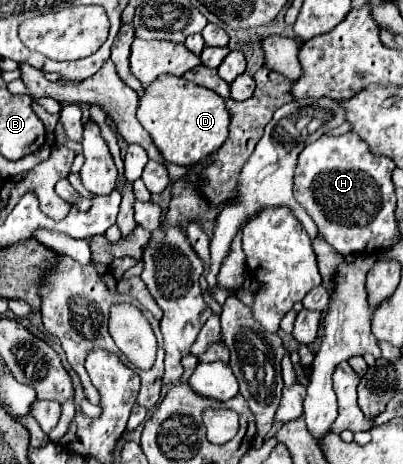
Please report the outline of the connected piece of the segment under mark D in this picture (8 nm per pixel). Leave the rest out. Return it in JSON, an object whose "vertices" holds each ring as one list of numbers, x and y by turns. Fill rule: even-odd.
{"vertices":[[161,76,153,84,145,86,145,92,139,98,137,120,149,132,163,160,179,166,197,164,219,150,229,132,229,112,223,98,213,90,175,76]]}

